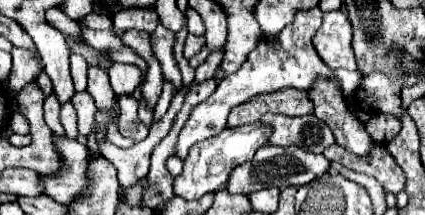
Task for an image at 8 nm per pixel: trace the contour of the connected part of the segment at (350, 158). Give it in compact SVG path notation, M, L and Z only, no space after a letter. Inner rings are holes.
M372 140L372 144L374 144L374 148L370 148L370 156L354 156L352 152L346 152L346 148L342 148L342 146L326 148L324 156L328 160L336 160L356 172L374 176L384 186L386 192L396 194L396 192L404 190L404 184L406 184L404 172L398 166L398 162L394 160L394 156L390 156L386 144L376 142L376 140Z

